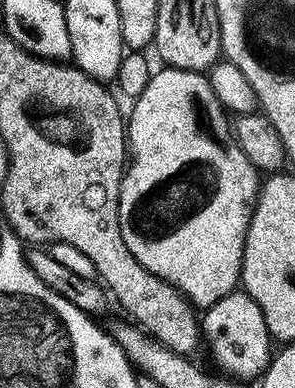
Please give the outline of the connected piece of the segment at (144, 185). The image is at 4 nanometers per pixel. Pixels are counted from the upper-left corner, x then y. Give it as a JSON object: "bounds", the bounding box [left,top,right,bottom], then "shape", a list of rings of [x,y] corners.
{"bounds":[117,68,259,308],"shape":[[[170,68],[159,70],[152,75],[142,94],[132,103],[133,111],[130,114],[128,111],[127,114],[127,165],[125,174],[121,177],[119,204],[117,205],[119,232],[123,232],[123,244],[127,244],[131,256],[135,256],[135,260],[139,260],[139,264],[143,264],[143,268],[147,268],[147,272],[159,276],[167,284],[174,286],[189,301],[190,306],[208,308],[211,304],[215,304],[215,300],[223,300],[223,296],[227,296],[231,291],[238,289],[249,218],[253,214],[253,205],[257,202],[259,172],[251,164],[251,160],[247,160],[247,156],[239,149],[237,143],[227,137],[226,131],[225,134],[221,131],[223,107],[219,104],[208,77],[204,73],[189,70]]]}

